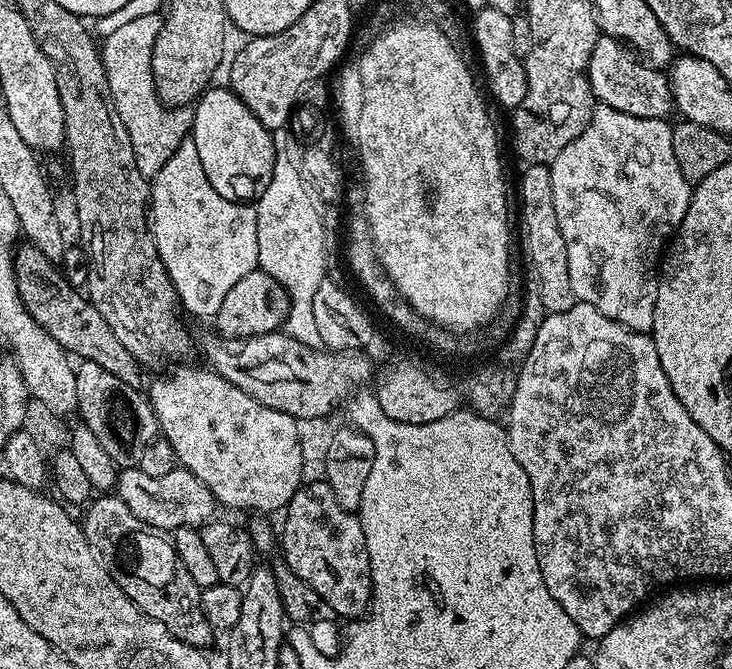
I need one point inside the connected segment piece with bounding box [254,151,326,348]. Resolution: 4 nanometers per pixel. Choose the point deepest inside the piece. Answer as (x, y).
(291, 233)

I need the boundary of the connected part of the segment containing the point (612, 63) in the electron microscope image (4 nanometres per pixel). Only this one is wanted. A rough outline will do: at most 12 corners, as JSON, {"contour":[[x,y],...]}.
{"contour":[[601,34],[588,63],[605,108],[673,115],[669,77]]}

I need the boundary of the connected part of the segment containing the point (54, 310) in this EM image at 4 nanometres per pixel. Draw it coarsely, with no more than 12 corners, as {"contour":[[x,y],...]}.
{"contour":[[29,242],[20,301],[80,360],[140,388],[142,365],[83,291]]}

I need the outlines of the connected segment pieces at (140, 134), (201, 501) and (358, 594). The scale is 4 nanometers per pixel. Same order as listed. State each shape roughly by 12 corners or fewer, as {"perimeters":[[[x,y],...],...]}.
{"perimeters":[[[160,12],[103,37],[99,56],[138,170],[158,174],[194,116],[158,98]],[[138,466],[115,491],[145,527],[199,528],[215,515],[209,488],[179,466]],[[325,479],[283,509],[283,563],[333,613],[372,601],[366,534]]]}

